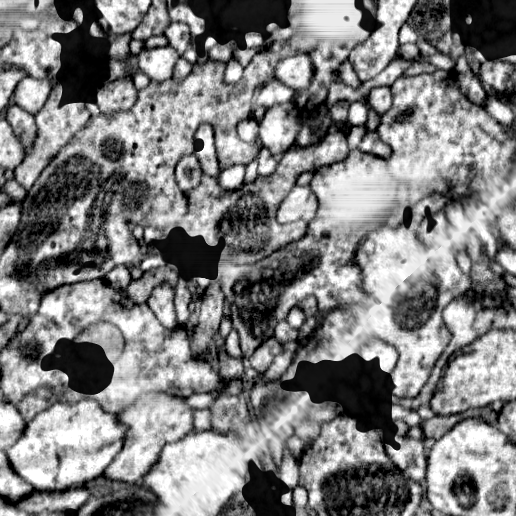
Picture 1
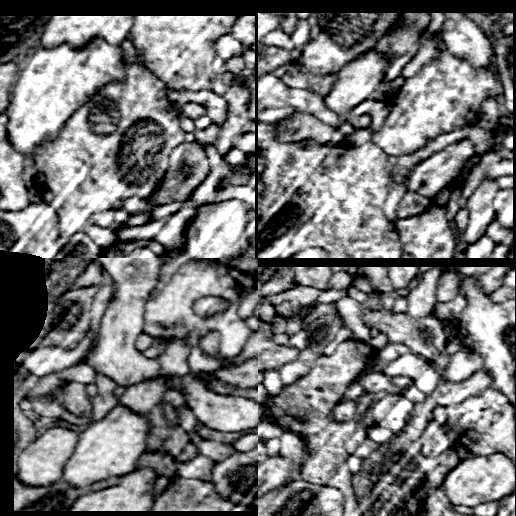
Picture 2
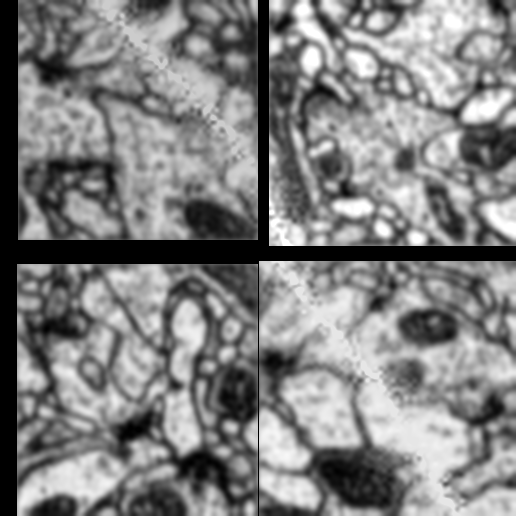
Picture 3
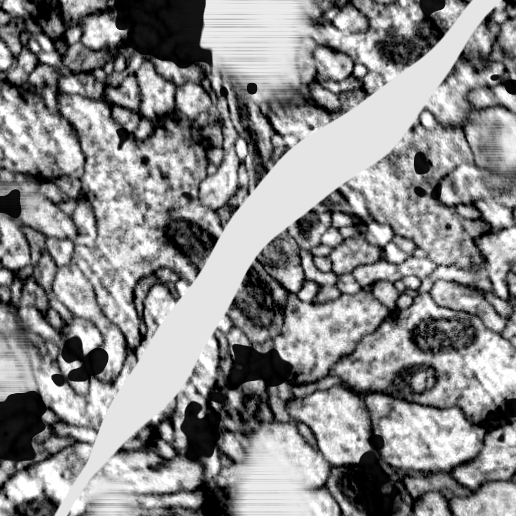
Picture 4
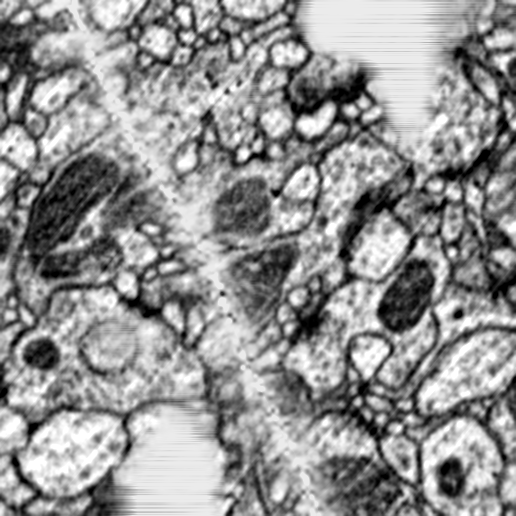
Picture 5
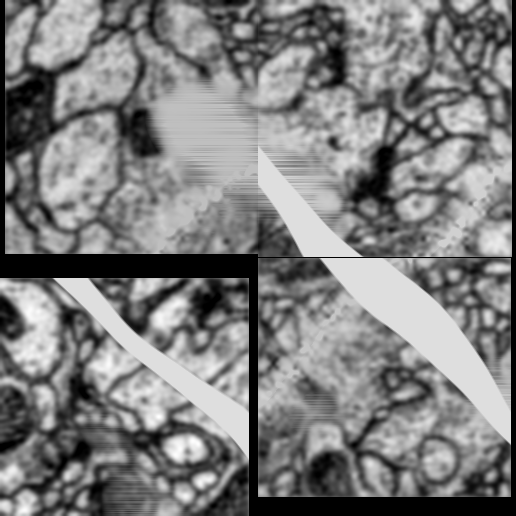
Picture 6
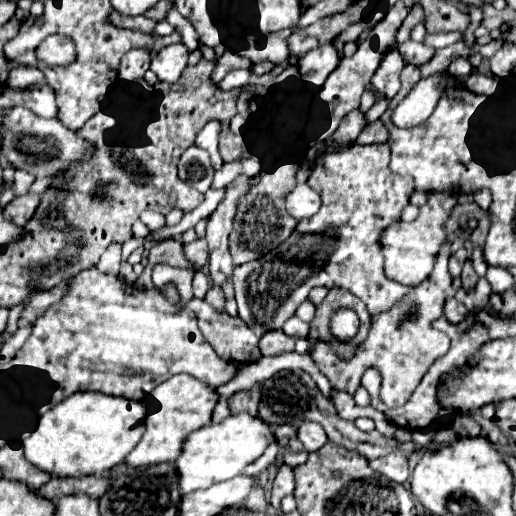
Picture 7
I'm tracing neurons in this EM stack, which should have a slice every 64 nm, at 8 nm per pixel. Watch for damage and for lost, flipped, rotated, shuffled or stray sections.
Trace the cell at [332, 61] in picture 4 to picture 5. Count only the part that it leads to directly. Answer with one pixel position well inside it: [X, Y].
[161, 41]

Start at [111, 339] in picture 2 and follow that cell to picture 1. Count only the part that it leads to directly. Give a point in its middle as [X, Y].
[475, 474]

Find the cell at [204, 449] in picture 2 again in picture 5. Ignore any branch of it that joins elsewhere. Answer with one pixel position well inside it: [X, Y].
[284, 312]

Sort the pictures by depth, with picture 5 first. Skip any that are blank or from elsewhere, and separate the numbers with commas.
5, 1, 7, 6, 3, 4, 2

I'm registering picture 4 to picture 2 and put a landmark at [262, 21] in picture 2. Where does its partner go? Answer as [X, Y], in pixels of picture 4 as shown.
[6, 324]

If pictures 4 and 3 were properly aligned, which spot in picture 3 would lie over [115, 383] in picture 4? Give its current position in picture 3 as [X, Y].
[140, 393]

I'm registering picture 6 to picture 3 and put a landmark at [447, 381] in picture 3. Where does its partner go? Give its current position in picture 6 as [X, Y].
[141, 185]

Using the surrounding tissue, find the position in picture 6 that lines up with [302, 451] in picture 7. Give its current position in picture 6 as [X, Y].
[60, 486]

